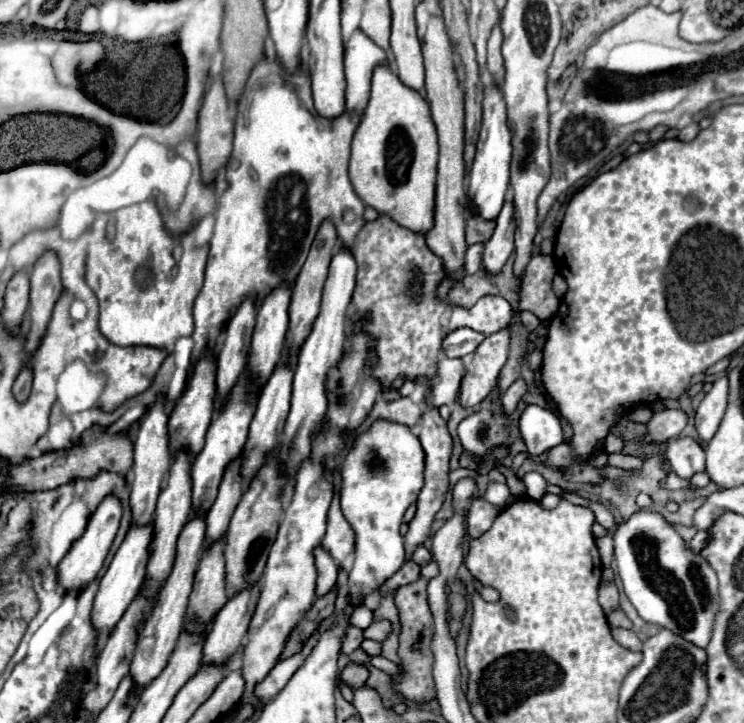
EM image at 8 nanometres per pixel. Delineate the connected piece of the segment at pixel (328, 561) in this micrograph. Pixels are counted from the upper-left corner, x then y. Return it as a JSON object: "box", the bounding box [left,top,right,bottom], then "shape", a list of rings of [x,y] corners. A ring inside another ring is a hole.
{"box":[316,548,338,596],"shape":[[[316,548],[316,570],[318,570],[318,582],[316,582],[316,596],[326,596],[334,586],[336,586],[336,576],[338,576],[338,566],[336,562],[330,558],[330,554],[326,554],[320,548]]]}

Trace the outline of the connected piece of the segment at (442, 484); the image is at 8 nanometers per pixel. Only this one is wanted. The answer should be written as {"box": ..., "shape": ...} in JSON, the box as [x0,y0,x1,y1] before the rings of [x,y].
{"box":[404,406,452,562],"shape":[[[428,406],[426,412],[422,414],[420,418],[420,434],[418,434],[418,440],[422,444],[422,450],[424,450],[424,486],[418,494],[418,510],[416,510],[416,516],[412,518],[412,522],[408,524],[408,534],[404,536],[404,548],[406,548],[406,562],[412,560],[412,554],[418,546],[422,546],[428,538],[430,538],[430,528],[432,528],[432,522],[434,522],[434,516],[436,512],[440,510],[444,498],[446,498],[446,492],[448,492],[448,462],[450,462],[450,454],[452,454],[452,438],[448,434],[448,428],[446,428],[446,420],[442,420],[442,416],[438,414],[438,408],[434,406]]]}

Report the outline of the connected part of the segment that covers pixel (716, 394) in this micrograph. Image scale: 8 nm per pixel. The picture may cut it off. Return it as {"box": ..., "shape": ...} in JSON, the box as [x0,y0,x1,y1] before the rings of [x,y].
{"box":[694,376,728,442],"shape":[[[720,376],[712,384],[712,390],[700,402],[696,416],[694,416],[696,432],[698,432],[700,440],[708,442],[716,434],[720,420],[724,416],[724,410],[726,410],[726,400],[728,400],[728,378]]]}

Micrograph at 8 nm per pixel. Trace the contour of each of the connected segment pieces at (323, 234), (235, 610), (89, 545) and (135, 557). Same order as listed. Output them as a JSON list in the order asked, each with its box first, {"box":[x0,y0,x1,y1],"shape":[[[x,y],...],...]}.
[{"box":[286,220,338,352],"shape":[[[324,220],[316,232],[316,238],[312,242],[312,248],[308,252],[308,258],[296,278],[294,292],[292,292],[292,302],[290,302],[290,328],[286,336],[286,346],[296,346],[296,352],[304,338],[308,336],[308,330],[312,330],[312,322],[316,320],[316,314],[320,312],[320,298],[322,298],[322,286],[326,282],[328,266],[332,260],[332,254],[338,246],[338,232],[330,220]]]},{"box":[202,582,260,664],"shape":[[[256,582],[256,586],[236,592],[222,606],[222,610],[216,614],[210,634],[206,636],[202,660],[204,664],[222,664],[240,652],[258,598],[260,598],[260,582]]]},{"box":[58,494,122,590],"shape":[[[108,494],[98,508],[92,512],[88,526],[84,530],[84,534],[72,544],[72,548],[66,552],[66,556],[62,558],[62,562],[58,564],[58,576],[60,576],[60,584],[66,590],[82,590],[88,582],[92,582],[98,574],[98,570],[102,568],[102,562],[114,542],[114,536],[118,532],[120,526],[120,518],[122,518],[122,502],[118,496]]]},{"box":[92,522,154,636],"shape":[[[152,522],[144,524],[144,526],[130,526],[124,542],[120,544],[118,552],[114,554],[110,568],[106,570],[104,578],[100,580],[100,590],[96,594],[96,602],[94,602],[94,610],[92,610],[92,622],[94,622],[94,628],[98,630],[98,636],[106,636],[108,632],[112,632],[116,622],[122,618],[122,614],[126,612],[126,608],[130,606],[130,602],[142,588],[144,578],[146,578],[146,566],[150,560],[152,536],[154,536]]]}]

